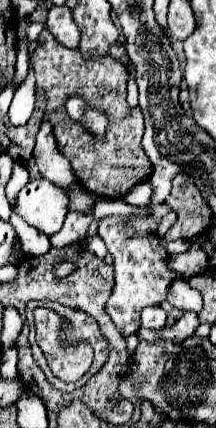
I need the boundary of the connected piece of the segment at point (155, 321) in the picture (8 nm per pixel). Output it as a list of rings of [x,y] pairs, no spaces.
[[[149,306],[141,314],[141,326],[149,328],[149,330],[163,330],[165,328],[165,318],[167,318],[165,310],[161,310],[159,306]]]

